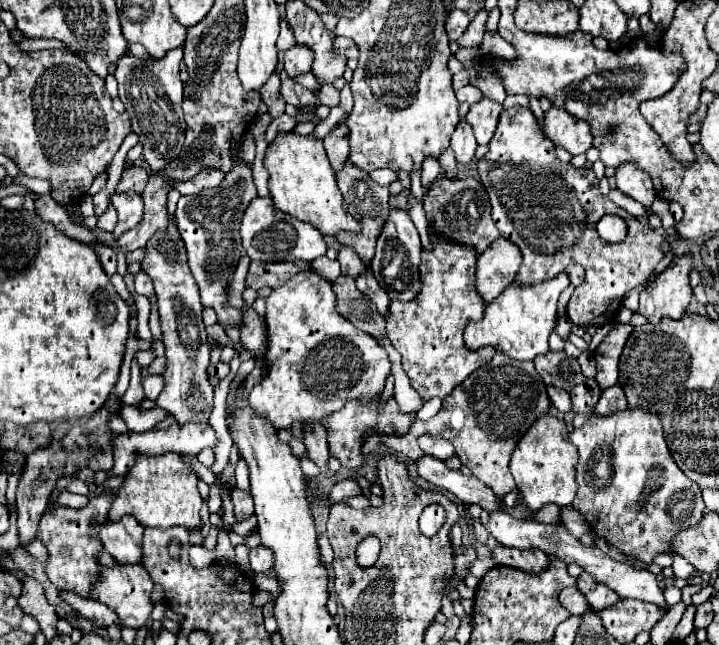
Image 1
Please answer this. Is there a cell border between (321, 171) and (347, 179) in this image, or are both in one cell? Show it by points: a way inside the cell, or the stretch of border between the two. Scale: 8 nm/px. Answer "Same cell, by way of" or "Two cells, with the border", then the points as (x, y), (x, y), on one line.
Two cells, with the border (335, 170), (337, 184), (342, 192), (345, 206), (347, 206), (354, 219), (361, 225), (360, 232), (339, 232), (336, 236)

